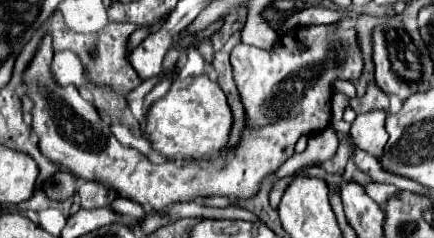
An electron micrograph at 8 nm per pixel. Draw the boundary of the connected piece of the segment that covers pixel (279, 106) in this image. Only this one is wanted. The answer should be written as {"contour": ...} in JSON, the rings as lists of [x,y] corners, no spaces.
{"contour":[[[301,25],[293,29],[291,33],[283,35],[279,43],[275,45],[275,49],[271,51],[245,45],[245,43],[235,45],[231,51],[233,79],[237,83],[237,89],[241,91],[241,99],[247,111],[247,127],[243,131],[243,139],[237,145],[235,153],[227,153],[227,147],[225,147],[217,159],[203,159],[199,163],[193,161],[185,167],[177,167],[175,163],[151,165],[151,161],[145,155],[141,155],[137,149],[123,147],[111,133],[109,125],[101,121],[95,105],[83,99],[75,85],[63,87],[57,83],[57,79],[51,73],[51,63],[53,63],[53,45],[51,45],[51,37],[45,35],[23,73],[25,95],[33,103],[29,127],[31,127],[31,133],[37,137],[37,145],[41,153],[49,161],[63,165],[77,177],[87,181],[101,181],[107,187],[119,191],[121,197],[133,199],[141,203],[143,207],[151,207],[151,209],[165,209],[175,201],[197,201],[199,197],[205,197],[205,195],[235,195],[245,199],[255,195],[257,187],[261,187],[261,179],[277,171],[293,155],[295,143],[301,135],[317,133],[329,125],[331,81],[333,79],[353,81],[361,75],[361,69],[363,69],[359,45],[355,39],[355,29],[333,31],[329,25]]]}

